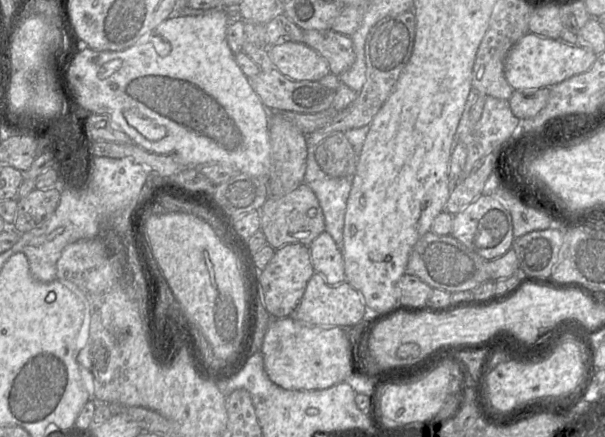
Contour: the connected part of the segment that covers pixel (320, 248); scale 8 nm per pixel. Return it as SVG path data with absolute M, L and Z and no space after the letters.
M323 231L308 246L312 266L329 285L340 285L346 281L344 261L339 246L331 235Z

